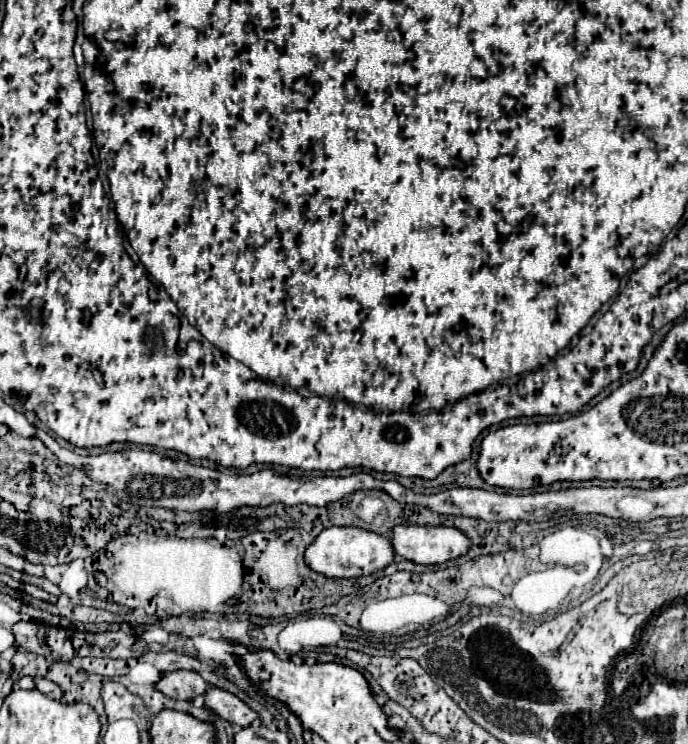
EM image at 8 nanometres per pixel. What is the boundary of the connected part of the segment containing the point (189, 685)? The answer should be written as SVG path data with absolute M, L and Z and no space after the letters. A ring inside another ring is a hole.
M189 670L165 672L155 682L155 690L173 700L193 700L195 696L201 696L207 688L209 684L199 674Z

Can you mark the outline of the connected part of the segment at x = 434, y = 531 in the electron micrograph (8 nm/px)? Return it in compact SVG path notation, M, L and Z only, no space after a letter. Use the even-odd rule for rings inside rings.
M395 526L393 548L417 564L441 564L465 556L471 540L453 526Z

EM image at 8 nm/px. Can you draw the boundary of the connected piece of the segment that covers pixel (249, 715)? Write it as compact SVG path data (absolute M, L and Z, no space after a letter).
M209 688L205 694L205 708L215 712L217 716L221 716L223 720L235 724L235 726L249 726L257 714L245 704L241 702L235 694L221 690L221 688Z

